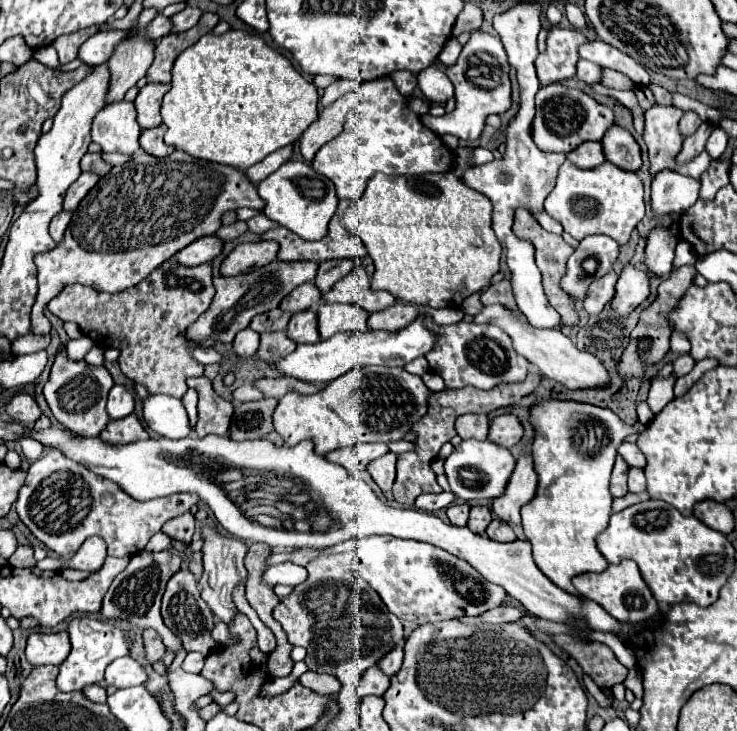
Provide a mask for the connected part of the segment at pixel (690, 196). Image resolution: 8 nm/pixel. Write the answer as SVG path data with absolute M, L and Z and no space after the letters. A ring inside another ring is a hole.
M662 170L652 180L652 210L656 216L666 216L670 212L682 214L698 200L698 190L700 180Z

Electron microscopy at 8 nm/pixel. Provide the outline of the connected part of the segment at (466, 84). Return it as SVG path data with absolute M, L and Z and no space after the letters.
M482 30L472 32L470 42L464 46L458 62L452 68L446 68L442 62L434 64L444 70L456 88L456 110L443 116L430 114L420 116L422 123L438 134L454 134L460 140L476 140L484 130L486 118L490 114L504 114L512 106L512 84L508 78L508 60L502 48L502 42Z

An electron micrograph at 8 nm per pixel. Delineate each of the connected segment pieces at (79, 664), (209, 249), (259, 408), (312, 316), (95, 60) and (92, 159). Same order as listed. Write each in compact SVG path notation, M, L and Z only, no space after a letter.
M72 618L68 624L68 634L72 642L72 652L66 658L66 662L60 666L58 674L58 688L62 692L72 692L72 690L82 690L88 684L102 684L104 682L104 670L110 662L116 658L128 656L130 654L130 642L120 626L114 622L106 620L96 620L96 618Z
M202 236L194 240L190 246L180 250L174 258L182 266L198 266L204 262L212 262L224 248L224 242L218 236Z
M262 398L256 402L242 402L230 422L232 440L270 440L278 446L284 444L282 436L272 426L272 414L276 408L276 398Z
M316 308L312 310L304 310L292 316L290 324L288 324L288 336L294 342L320 342L320 334L318 334L318 316L316 316Z
M110 30L110 32L98 32L94 34L92 38L88 38L82 46L80 46L80 52L78 52L78 60L82 60L86 66L96 66L96 64L102 64L106 62L116 44L126 38L130 32L128 30Z
M98 152L98 154L86 154L86 156L82 158L82 170L84 170L84 172L92 170L92 172L96 172L96 174L104 176L104 174L108 174L108 172L112 170L112 164L104 162L100 152Z

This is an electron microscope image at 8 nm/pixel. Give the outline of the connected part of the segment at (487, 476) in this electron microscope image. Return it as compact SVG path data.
M474 438L462 440L462 444L454 448L454 452L446 458L446 464L444 464L452 494L464 502L474 500L474 498L494 500L498 496L502 496L504 488L510 480L510 474L514 472L514 466L516 466L516 460L508 448L502 448L490 440L480 442Z

